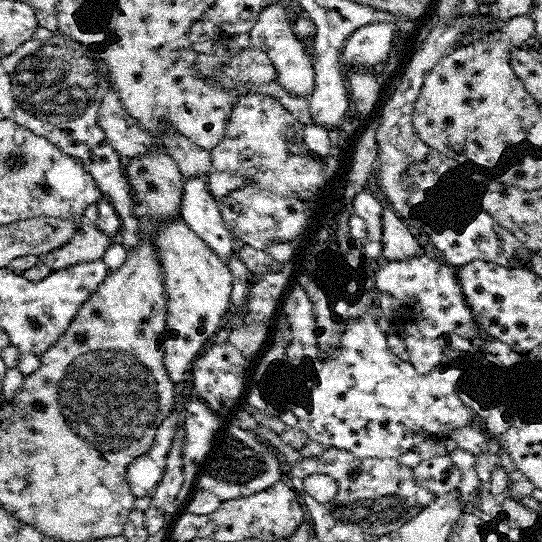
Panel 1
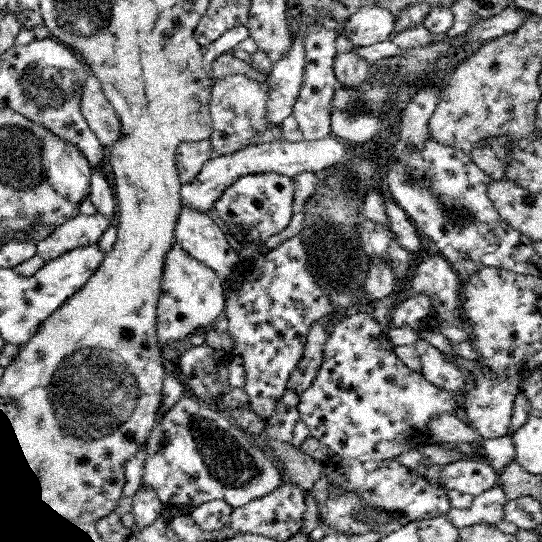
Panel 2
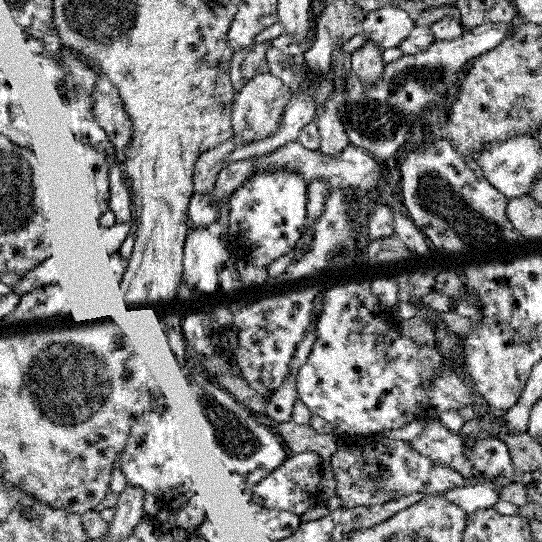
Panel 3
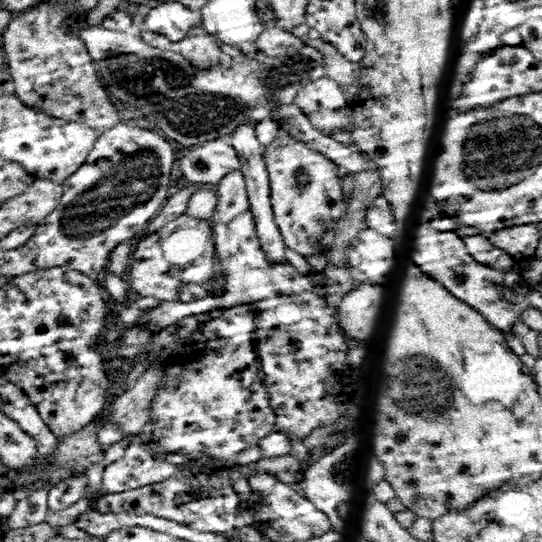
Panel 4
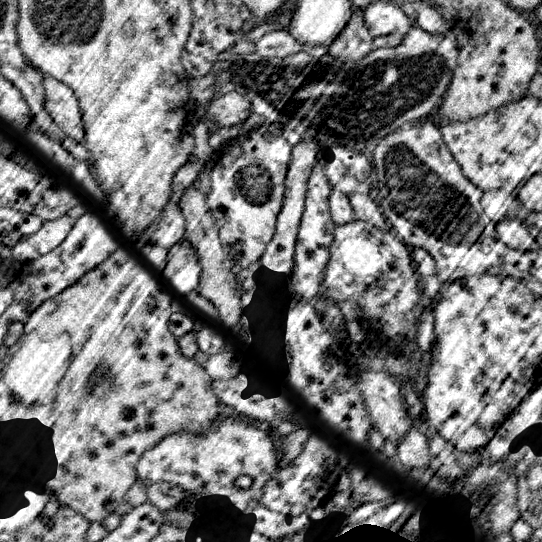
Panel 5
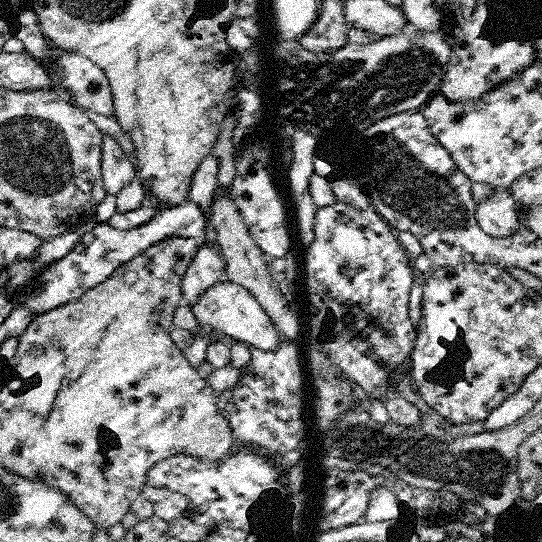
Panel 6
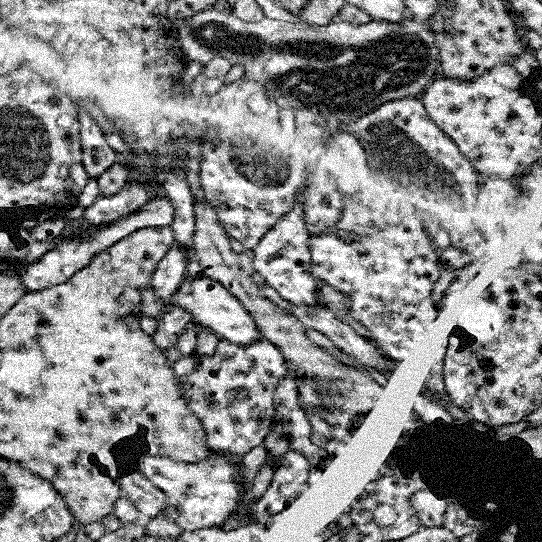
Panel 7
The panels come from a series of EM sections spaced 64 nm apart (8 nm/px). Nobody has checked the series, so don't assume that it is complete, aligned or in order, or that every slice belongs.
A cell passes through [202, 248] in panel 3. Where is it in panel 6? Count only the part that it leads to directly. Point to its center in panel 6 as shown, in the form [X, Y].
[207, 269]

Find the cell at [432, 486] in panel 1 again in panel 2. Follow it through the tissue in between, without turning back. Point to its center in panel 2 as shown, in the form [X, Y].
[473, 477]

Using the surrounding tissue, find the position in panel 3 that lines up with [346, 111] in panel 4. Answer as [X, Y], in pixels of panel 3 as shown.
[239, 109]

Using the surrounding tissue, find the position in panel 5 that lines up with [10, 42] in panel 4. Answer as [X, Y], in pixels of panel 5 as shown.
[534, 45]

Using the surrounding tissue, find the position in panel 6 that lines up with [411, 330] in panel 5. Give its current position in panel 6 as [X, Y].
[402, 317]

